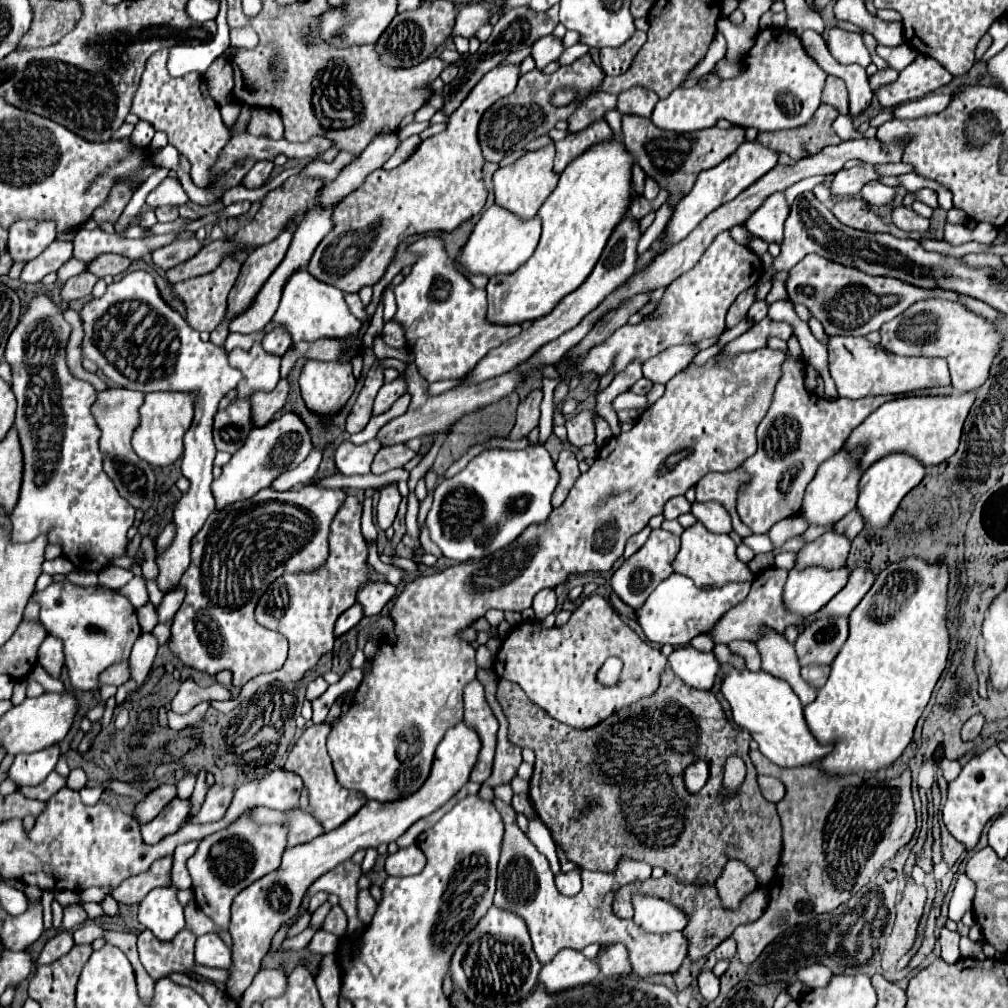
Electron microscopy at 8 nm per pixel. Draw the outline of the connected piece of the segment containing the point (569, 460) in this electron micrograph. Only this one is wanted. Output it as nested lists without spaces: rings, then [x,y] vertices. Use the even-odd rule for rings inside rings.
[[[563,450],[555,464],[557,464],[557,472],[559,472],[559,484],[553,492],[553,506],[557,508],[563,504],[569,490],[573,488],[575,480],[579,478],[579,466],[577,466],[577,458],[571,450]]]

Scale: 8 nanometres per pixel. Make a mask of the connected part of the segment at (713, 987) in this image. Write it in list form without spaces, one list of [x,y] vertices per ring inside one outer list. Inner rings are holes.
[[[701,970],[701,974],[697,976],[697,982],[699,982],[699,992],[707,1002],[717,998],[717,994],[719,994],[719,978],[711,970]]]

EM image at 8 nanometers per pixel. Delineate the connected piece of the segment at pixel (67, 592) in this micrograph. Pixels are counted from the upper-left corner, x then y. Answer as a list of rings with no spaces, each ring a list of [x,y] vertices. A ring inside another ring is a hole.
[[[63,580],[53,582],[43,592],[35,592],[33,600],[41,602],[41,622],[47,632],[65,644],[65,666],[75,690],[99,690],[99,674],[111,664],[125,660],[141,634],[131,602],[105,586],[85,588]]]

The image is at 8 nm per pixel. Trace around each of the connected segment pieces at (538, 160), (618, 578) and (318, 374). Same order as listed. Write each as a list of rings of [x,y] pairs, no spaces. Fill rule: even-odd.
[[[543,146],[535,152],[523,154],[515,164],[499,168],[493,176],[495,186],[495,202],[509,212],[521,216],[521,218],[533,218],[541,204],[547,200],[547,196],[555,190],[559,176],[553,172],[553,158],[555,158],[555,146]]]
[[[653,530],[649,540],[643,544],[643,548],[639,552],[635,552],[631,558],[627,558],[623,562],[623,566],[613,574],[611,578],[611,586],[615,590],[615,594],[631,608],[639,608],[643,604],[643,600],[655,590],[655,586],[669,578],[673,574],[673,566],[671,562],[677,556],[677,548],[679,548],[679,538],[673,536],[667,530]]]
[[[307,360],[299,378],[299,386],[305,406],[313,414],[329,418],[339,414],[351,398],[355,390],[355,378],[351,364]]]

